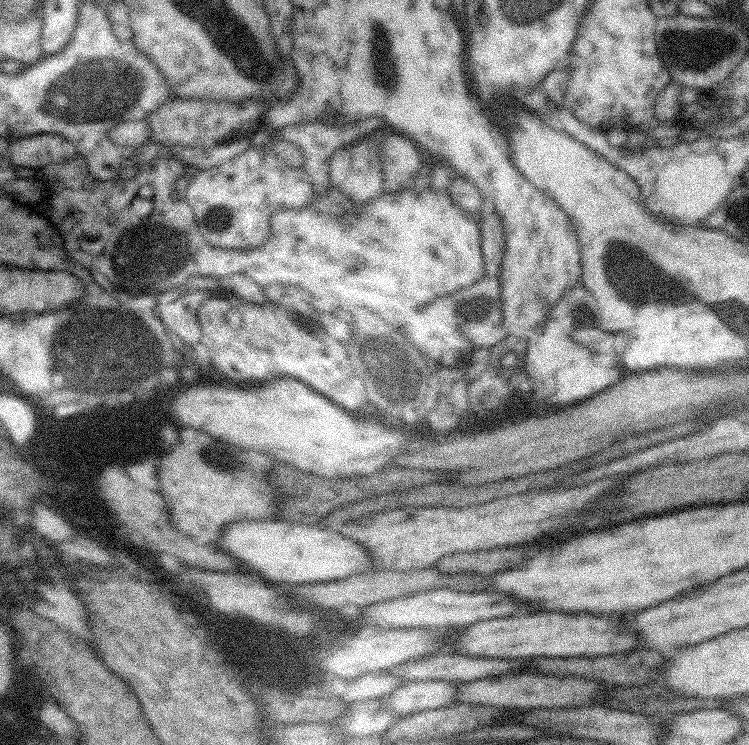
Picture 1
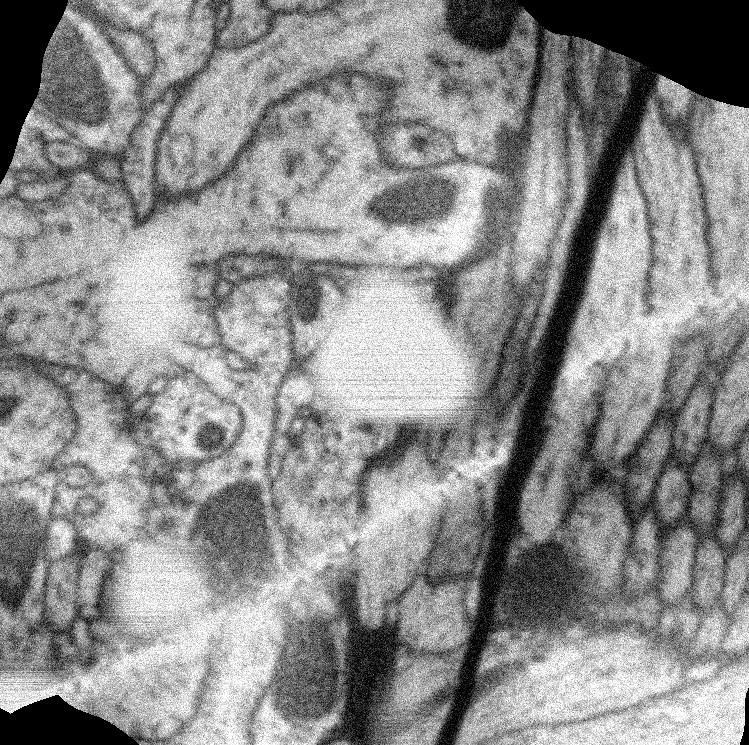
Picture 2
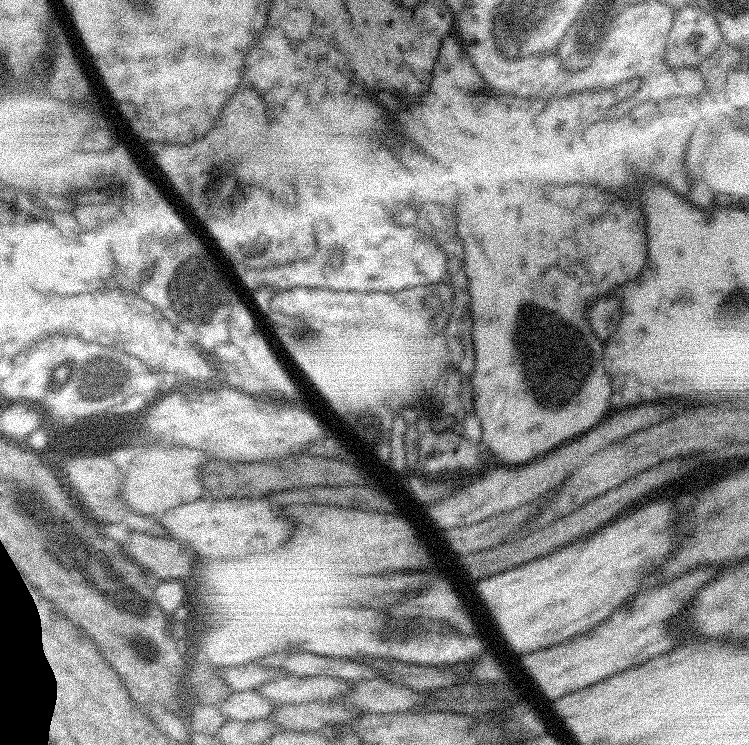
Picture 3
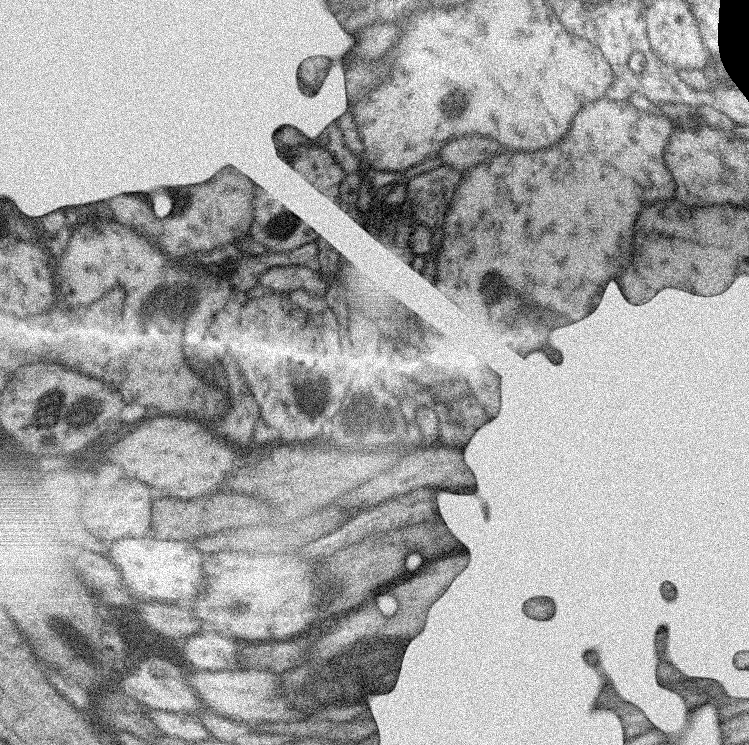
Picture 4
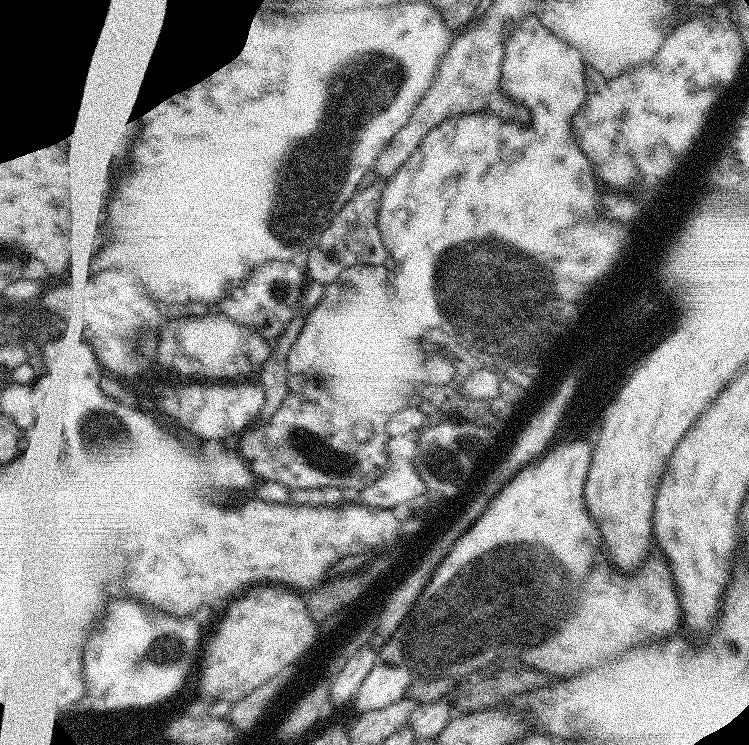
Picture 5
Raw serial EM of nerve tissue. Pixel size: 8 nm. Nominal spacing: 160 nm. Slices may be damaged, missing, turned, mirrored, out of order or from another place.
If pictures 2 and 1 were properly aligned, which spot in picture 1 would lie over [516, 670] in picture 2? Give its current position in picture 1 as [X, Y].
[137, 629]

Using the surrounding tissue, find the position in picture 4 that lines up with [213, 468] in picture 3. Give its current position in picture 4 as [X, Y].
[181, 505]

